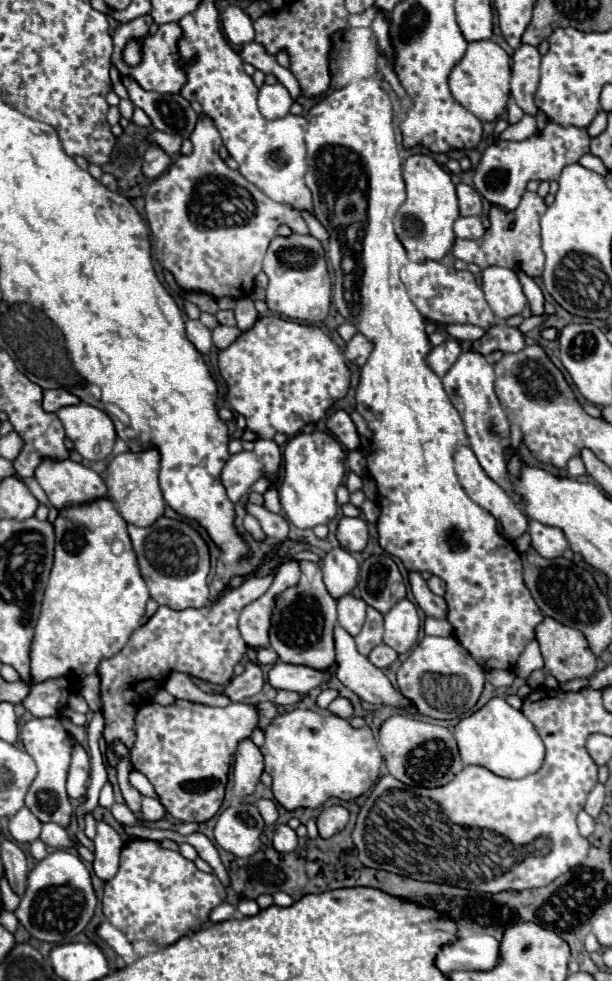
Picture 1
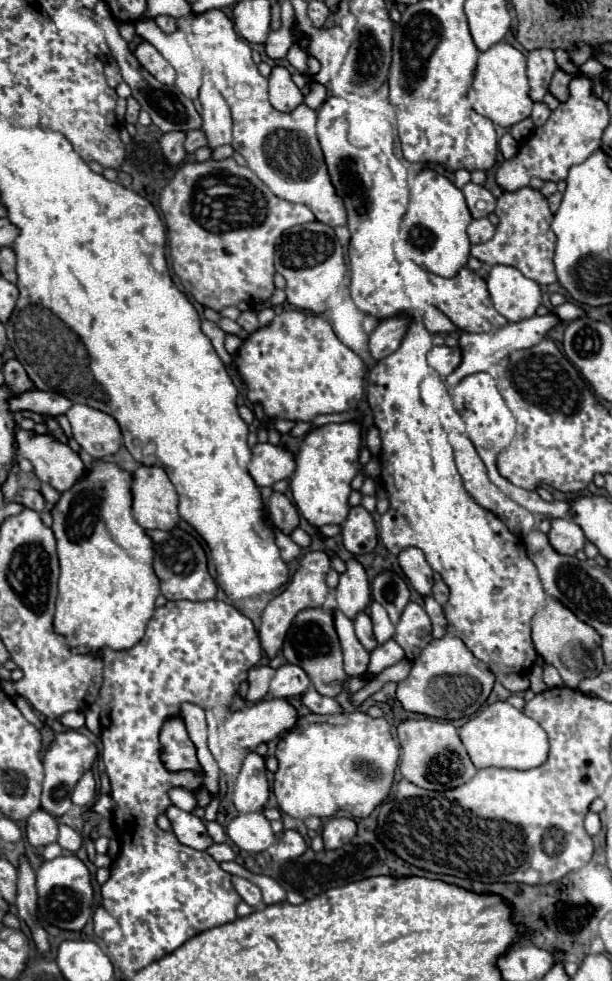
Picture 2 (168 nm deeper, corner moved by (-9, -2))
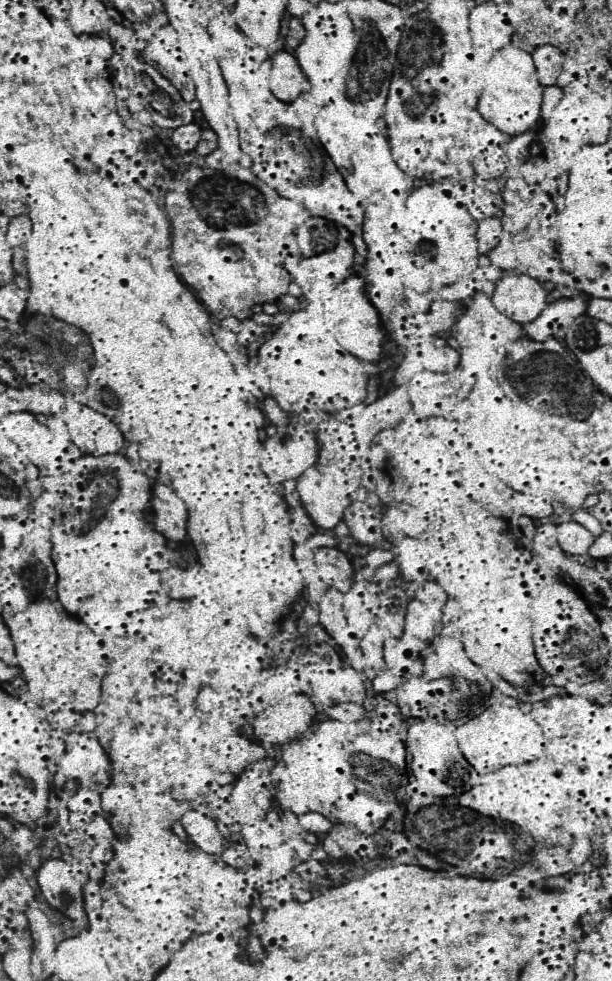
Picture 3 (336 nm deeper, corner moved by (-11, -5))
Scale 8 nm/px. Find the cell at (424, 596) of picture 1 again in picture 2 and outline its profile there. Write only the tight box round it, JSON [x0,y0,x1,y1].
[398,548,432,596]

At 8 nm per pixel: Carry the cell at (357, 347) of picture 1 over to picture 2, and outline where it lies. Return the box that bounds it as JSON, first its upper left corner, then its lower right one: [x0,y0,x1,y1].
[368,316,406,360]

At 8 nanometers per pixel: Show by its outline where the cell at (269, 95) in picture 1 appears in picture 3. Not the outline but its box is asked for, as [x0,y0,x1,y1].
[268,51,304,101]

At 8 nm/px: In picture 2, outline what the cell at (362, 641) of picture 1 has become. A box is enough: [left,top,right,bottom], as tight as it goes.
[370,602,394,644]

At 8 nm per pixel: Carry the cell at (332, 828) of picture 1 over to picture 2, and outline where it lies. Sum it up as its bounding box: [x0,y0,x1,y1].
[322,818,356,850]

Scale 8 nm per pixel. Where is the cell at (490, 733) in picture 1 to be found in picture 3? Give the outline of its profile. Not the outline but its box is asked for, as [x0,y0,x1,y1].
[456,677,544,775]

